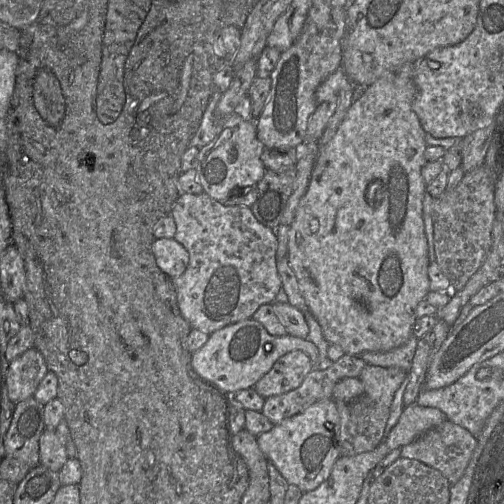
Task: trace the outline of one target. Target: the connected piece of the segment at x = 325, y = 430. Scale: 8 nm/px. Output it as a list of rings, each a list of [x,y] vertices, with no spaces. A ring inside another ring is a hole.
[[[333,399],[315,402],[303,412],[296,414],[274,425],[271,430],[256,437],[260,450],[289,484],[294,484],[305,493],[316,489],[326,480],[336,462],[341,456],[340,417]]]

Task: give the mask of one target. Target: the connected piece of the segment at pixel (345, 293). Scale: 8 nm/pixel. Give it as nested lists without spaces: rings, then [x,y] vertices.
[[[405,63],[397,69],[385,72],[363,95],[354,101],[334,137],[321,149],[315,160],[307,190],[301,198],[295,217],[288,232],[288,262],[295,273],[300,292],[305,302],[319,322],[322,334],[329,344],[342,348],[351,356],[365,352],[388,352],[403,345],[411,336],[416,316],[417,304],[430,291],[428,278],[428,248],[423,221],[423,196],[426,184],[421,175],[424,152],[427,148],[426,132],[421,126],[412,104],[417,96],[413,81],[414,63]]]

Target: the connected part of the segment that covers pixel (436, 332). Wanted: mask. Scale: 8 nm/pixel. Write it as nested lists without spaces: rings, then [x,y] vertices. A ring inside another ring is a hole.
[[[438,319],[434,327],[418,339],[412,367],[408,371],[410,382],[403,396],[405,407],[415,403],[424,388],[428,365],[448,337],[450,328],[444,320]]]

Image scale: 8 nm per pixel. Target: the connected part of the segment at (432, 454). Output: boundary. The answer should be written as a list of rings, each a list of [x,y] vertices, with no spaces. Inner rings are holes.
[[[446,419],[400,450],[402,457],[419,460],[439,470],[452,485],[464,475],[477,444],[477,438],[467,429]]]

